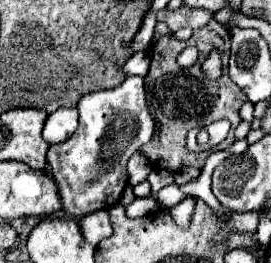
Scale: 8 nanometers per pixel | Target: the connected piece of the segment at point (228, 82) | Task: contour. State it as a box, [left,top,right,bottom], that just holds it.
[141,20,247,172]

